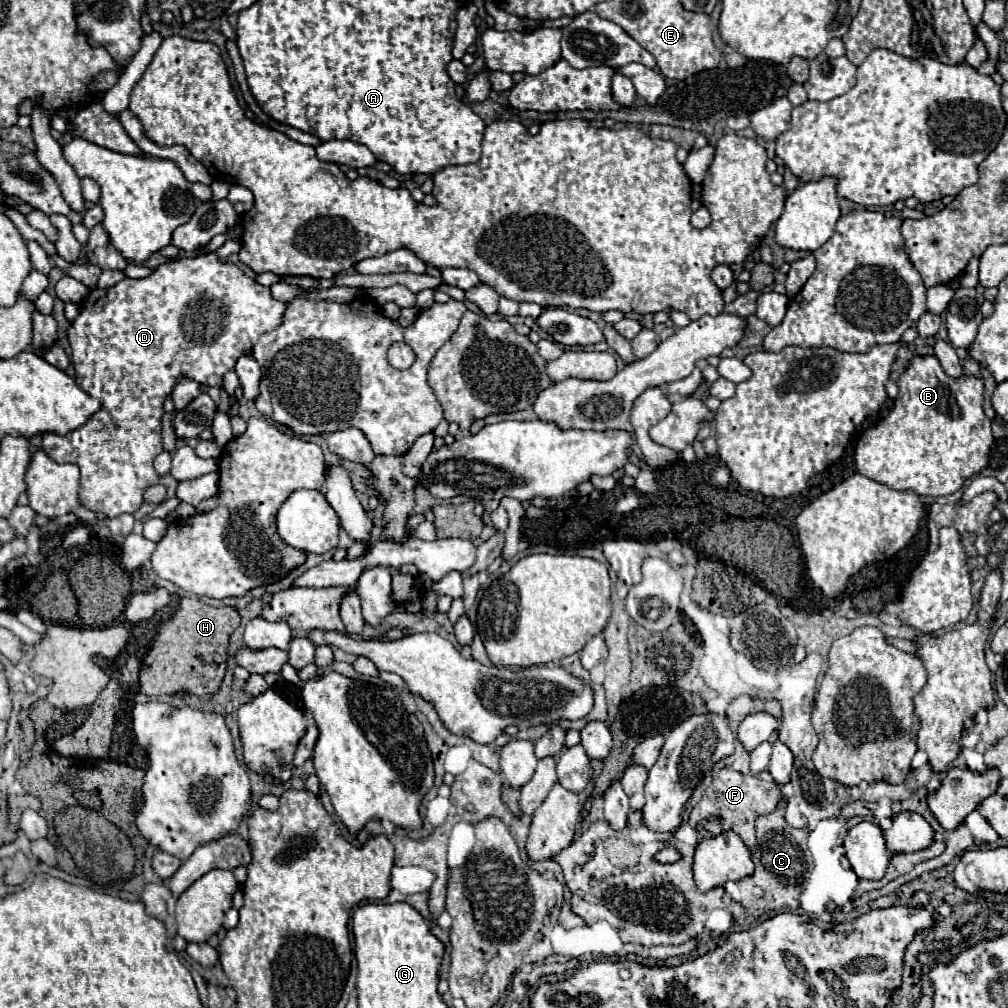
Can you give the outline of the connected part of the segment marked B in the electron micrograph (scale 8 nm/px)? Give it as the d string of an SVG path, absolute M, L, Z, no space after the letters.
M918 355L898 377L898 387L900 393L894 399L894 407L888 417L884 417L878 425L866 429L856 445L854 463L858 473L892 489L910 489L918 495L938 497L958 491L968 477L978 475L980 469L988 465L990 445L994 443L990 419L984 415L982 409L984 379L974 375L952 379L944 373L934 355Z

